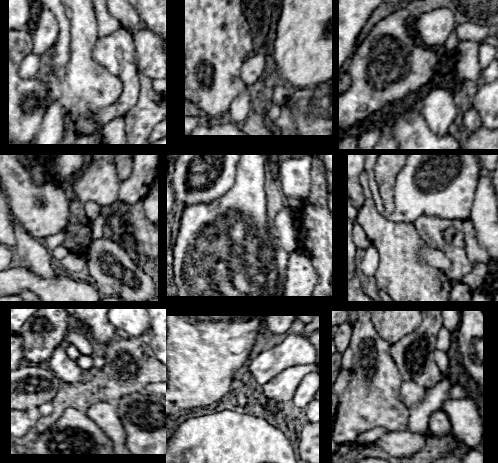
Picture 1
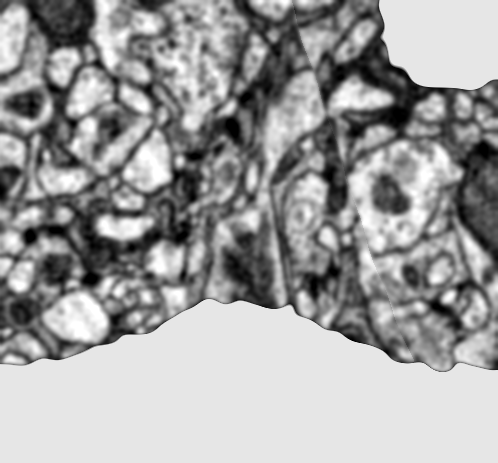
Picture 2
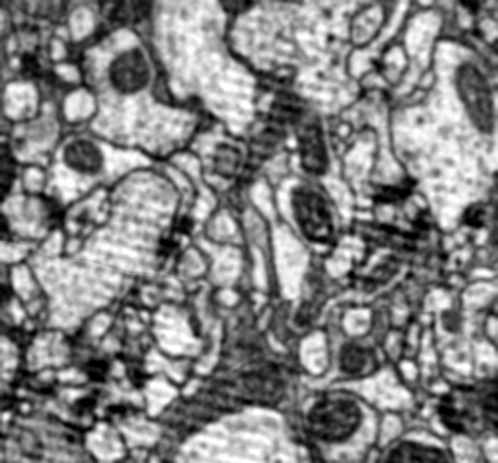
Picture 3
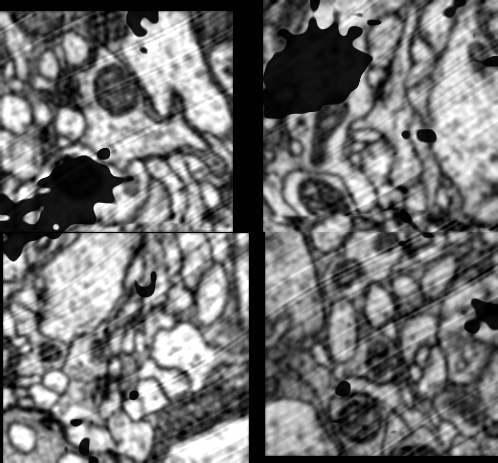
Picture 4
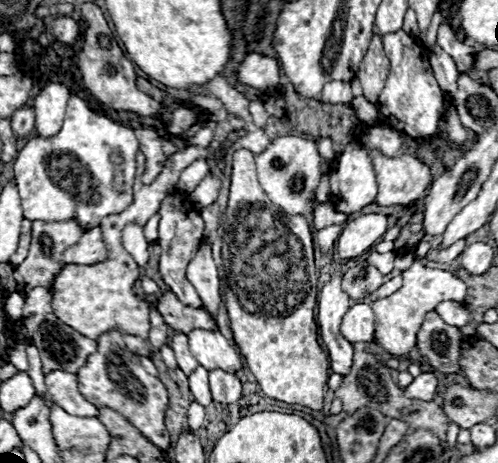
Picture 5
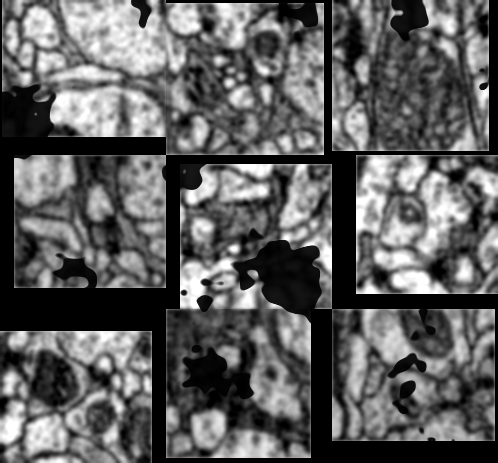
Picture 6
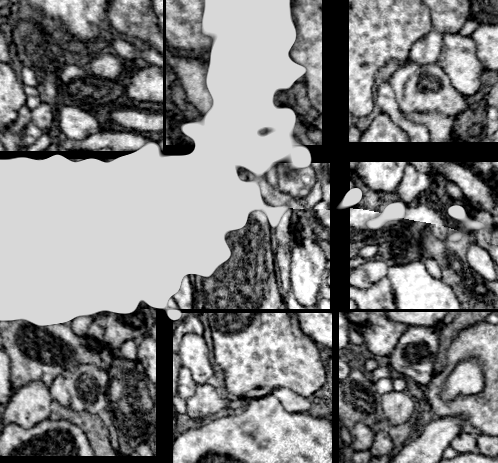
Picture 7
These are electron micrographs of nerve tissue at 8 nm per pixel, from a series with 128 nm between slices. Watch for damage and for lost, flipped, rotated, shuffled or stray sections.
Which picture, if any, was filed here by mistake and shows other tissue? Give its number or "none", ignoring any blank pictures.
none

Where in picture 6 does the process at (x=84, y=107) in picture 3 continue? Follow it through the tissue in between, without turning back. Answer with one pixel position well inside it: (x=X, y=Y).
(x=208, y=427)

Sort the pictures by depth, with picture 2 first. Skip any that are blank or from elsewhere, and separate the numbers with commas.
2, 7, 6, 5, 1, 4, 3

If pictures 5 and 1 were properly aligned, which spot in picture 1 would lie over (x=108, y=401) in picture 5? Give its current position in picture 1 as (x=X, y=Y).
(x=381, y=412)

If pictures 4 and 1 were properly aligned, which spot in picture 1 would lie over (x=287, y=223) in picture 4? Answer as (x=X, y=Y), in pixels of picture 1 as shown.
(x=199, y=218)

